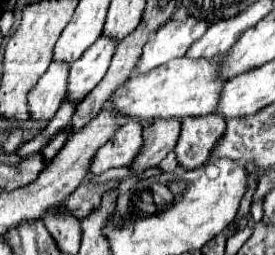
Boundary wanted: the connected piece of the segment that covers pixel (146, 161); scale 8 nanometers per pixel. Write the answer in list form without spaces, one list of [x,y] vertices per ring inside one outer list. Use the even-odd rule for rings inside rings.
[[[158,119],[158,123],[148,125],[142,133],[144,145],[140,155],[128,165],[134,175],[140,175],[148,167],[156,167],[174,149],[174,143],[178,141],[178,131],[178,119]]]

